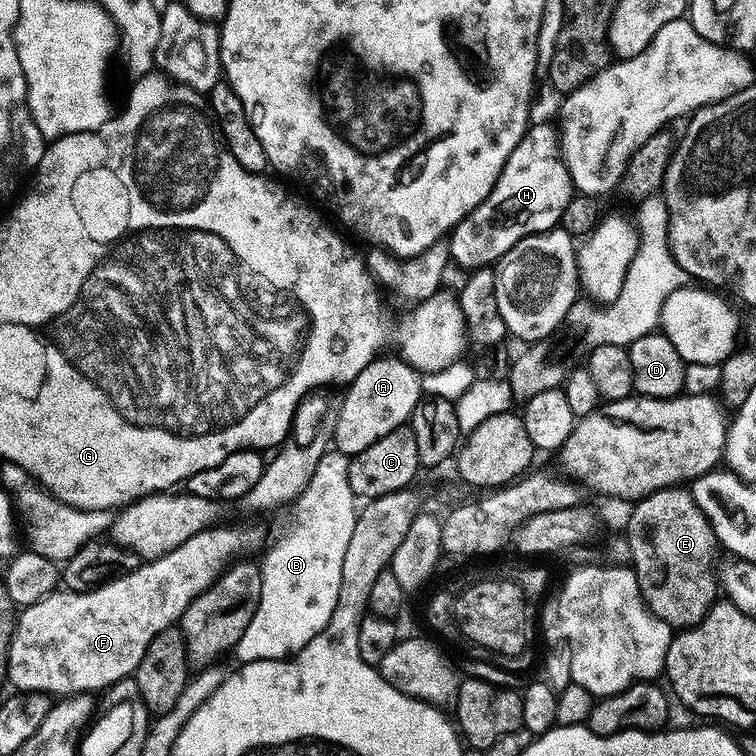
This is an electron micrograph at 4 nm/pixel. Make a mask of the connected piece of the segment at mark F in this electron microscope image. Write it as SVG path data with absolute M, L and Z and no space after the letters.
M219 526L203 528L201 532L194 534L194 538L186 538L186 542L182 542L182 546L174 546L174 550L162 554L157 560L142 562L133 572L125 572L122 576L114 576L111 580L105 580L103 584L98 584L94 588L88 588L84 592L57 590L51 592L49 596L44 596L32 605L21 607L18 612L20 613L20 617L14 620L12 624L12 641L8 643L7 683L9 685L13 684L16 687L13 689L19 690L21 693L38 692L47 694L52 698L65 698L68 696L77 696L79 692L96 694L99 688L108 688L111 684L116 684L119 680L126 679L127 676L129 679L135 673L138 662L142 662L142 654L146 654L146 646L150 646L153 638L162 630L173 627L179 621L180 617L183 616L186 606L190 606L193 598L198 594L202 594L212 583L215 583L216 577L228 566L233 557L237 554L248 554L248 551L259 540L260 532L256 528L219 528Z

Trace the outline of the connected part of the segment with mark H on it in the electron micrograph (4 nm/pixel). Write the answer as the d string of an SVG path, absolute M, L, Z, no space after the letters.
M533 123L524 133L522 142L514 146L510 158L506 158L506 166L502 166L502 174L498 182L494 182L494 190L478 205L462 222L458 222L447 237L448 255L453 265L460 268L475 270L495 265L522 238L533 236L539 232L548 232L557 227L562 218L562 210L566 210L566 202L574 195L572 179L570 178L564 160L560 156L560 141L555 127L548 124Z

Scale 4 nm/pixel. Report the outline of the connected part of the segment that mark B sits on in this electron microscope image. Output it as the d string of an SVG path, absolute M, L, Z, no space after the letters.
M325 452L308 485L291 502L292 521L288 524L288 532L282 533L273 542L272 549L265 554L260 564L260 601L254 610L254 618L250 618L250 626L246 626L234 649L240 664L289 659L330 622L338 607L338 590L342 586L342 558L346 558L346 546L350 546L350 534L354 534L354 522L358 515L358 497L350 490L348 462L349 457L341 452Z

